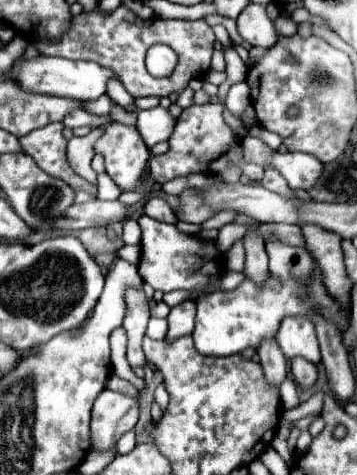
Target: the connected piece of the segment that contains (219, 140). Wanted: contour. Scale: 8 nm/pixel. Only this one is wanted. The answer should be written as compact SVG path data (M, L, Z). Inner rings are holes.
M206 103L206 105L192 105L182 111L182 115L176 121L176 127L168 139L170 149L164 155L154 155L148 165L150 179L156 183L166 183L178 175L188 173L216 173L222 171L226 165L236 163L244 169L244 175L248 175L252 181L260 181L264 175L264 169L254 163L242 161L242 147L240 139L232 133L232 129L222 119L222 105L220 103ZM236 145L236 153L228 153Z

